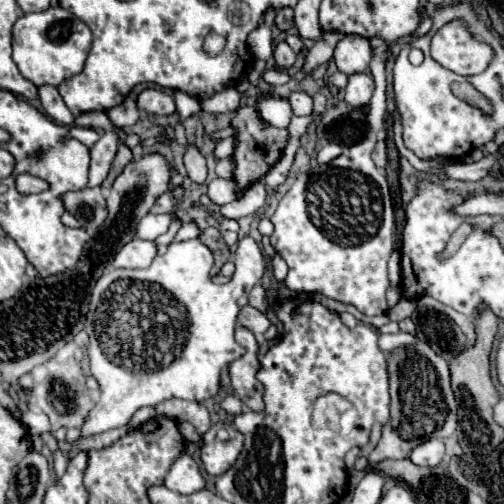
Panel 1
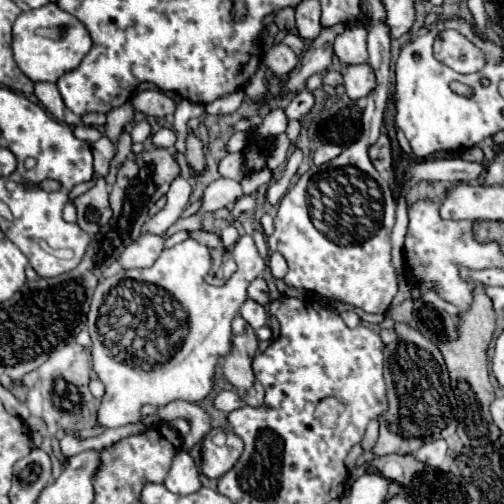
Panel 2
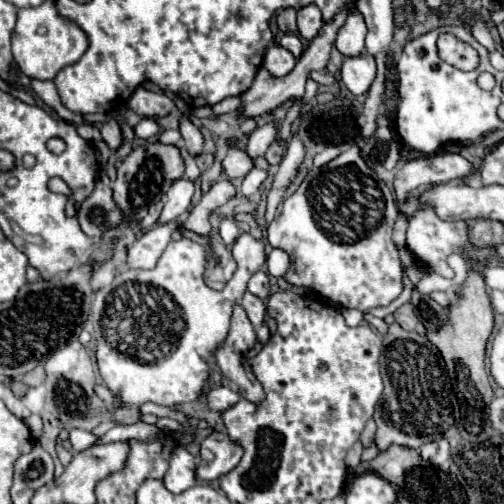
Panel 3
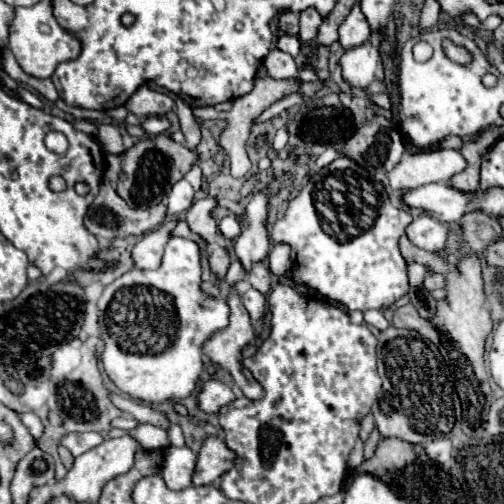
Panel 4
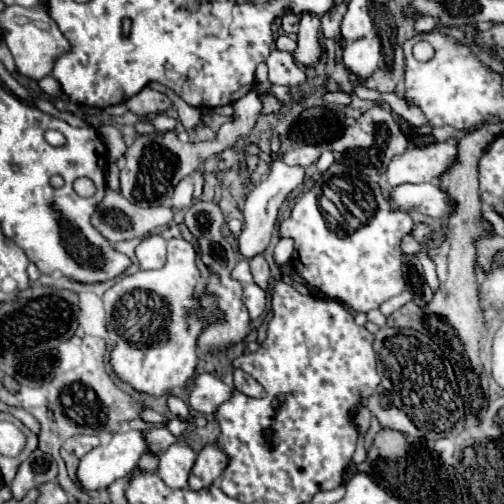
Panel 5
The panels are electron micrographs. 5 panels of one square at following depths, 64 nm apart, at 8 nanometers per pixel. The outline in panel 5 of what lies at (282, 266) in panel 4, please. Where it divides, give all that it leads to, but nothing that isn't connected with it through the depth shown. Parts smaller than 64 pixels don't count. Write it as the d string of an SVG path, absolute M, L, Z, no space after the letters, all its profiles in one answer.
M280 238L280 242L274 248L274 262L276 266L284 266L294 252L294 242L290 238Z

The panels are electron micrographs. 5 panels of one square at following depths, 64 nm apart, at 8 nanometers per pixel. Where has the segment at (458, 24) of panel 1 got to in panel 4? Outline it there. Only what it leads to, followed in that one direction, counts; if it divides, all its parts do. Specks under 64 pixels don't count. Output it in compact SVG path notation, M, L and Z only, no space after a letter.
M442 40L442 48L444 48L444 54L456 64L470 64L472 62L472 54L464 46L456 46L450 40Z

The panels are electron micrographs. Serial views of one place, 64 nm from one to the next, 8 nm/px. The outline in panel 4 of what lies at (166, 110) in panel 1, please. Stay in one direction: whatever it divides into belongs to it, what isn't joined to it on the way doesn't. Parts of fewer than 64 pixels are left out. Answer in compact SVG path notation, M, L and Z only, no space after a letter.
M140 86L124 106L128 112L132 112L140 118L164 116L174 108L174 100L162 92L150 90L148 86Z

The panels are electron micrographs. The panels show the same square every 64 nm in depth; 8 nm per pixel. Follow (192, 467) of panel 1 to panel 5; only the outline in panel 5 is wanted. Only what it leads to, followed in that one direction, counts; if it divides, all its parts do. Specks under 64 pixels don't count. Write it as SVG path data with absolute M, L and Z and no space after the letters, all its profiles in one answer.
M172 444L162 456L158 466L158 476L170 488L188 488L188 476L194 466L196 454L186 444Z

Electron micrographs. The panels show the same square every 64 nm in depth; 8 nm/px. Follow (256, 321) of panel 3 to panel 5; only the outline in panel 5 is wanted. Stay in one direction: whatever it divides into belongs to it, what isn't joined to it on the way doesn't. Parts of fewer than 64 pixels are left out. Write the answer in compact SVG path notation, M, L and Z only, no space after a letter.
M254 282L244 288L242 300L244 300L244 304L246 304L246 308L248 308L252 320L260 318L260 316L266 312L266 302L268 302L268 300L266 300L266 292L264 292L260 286L256 286Z

